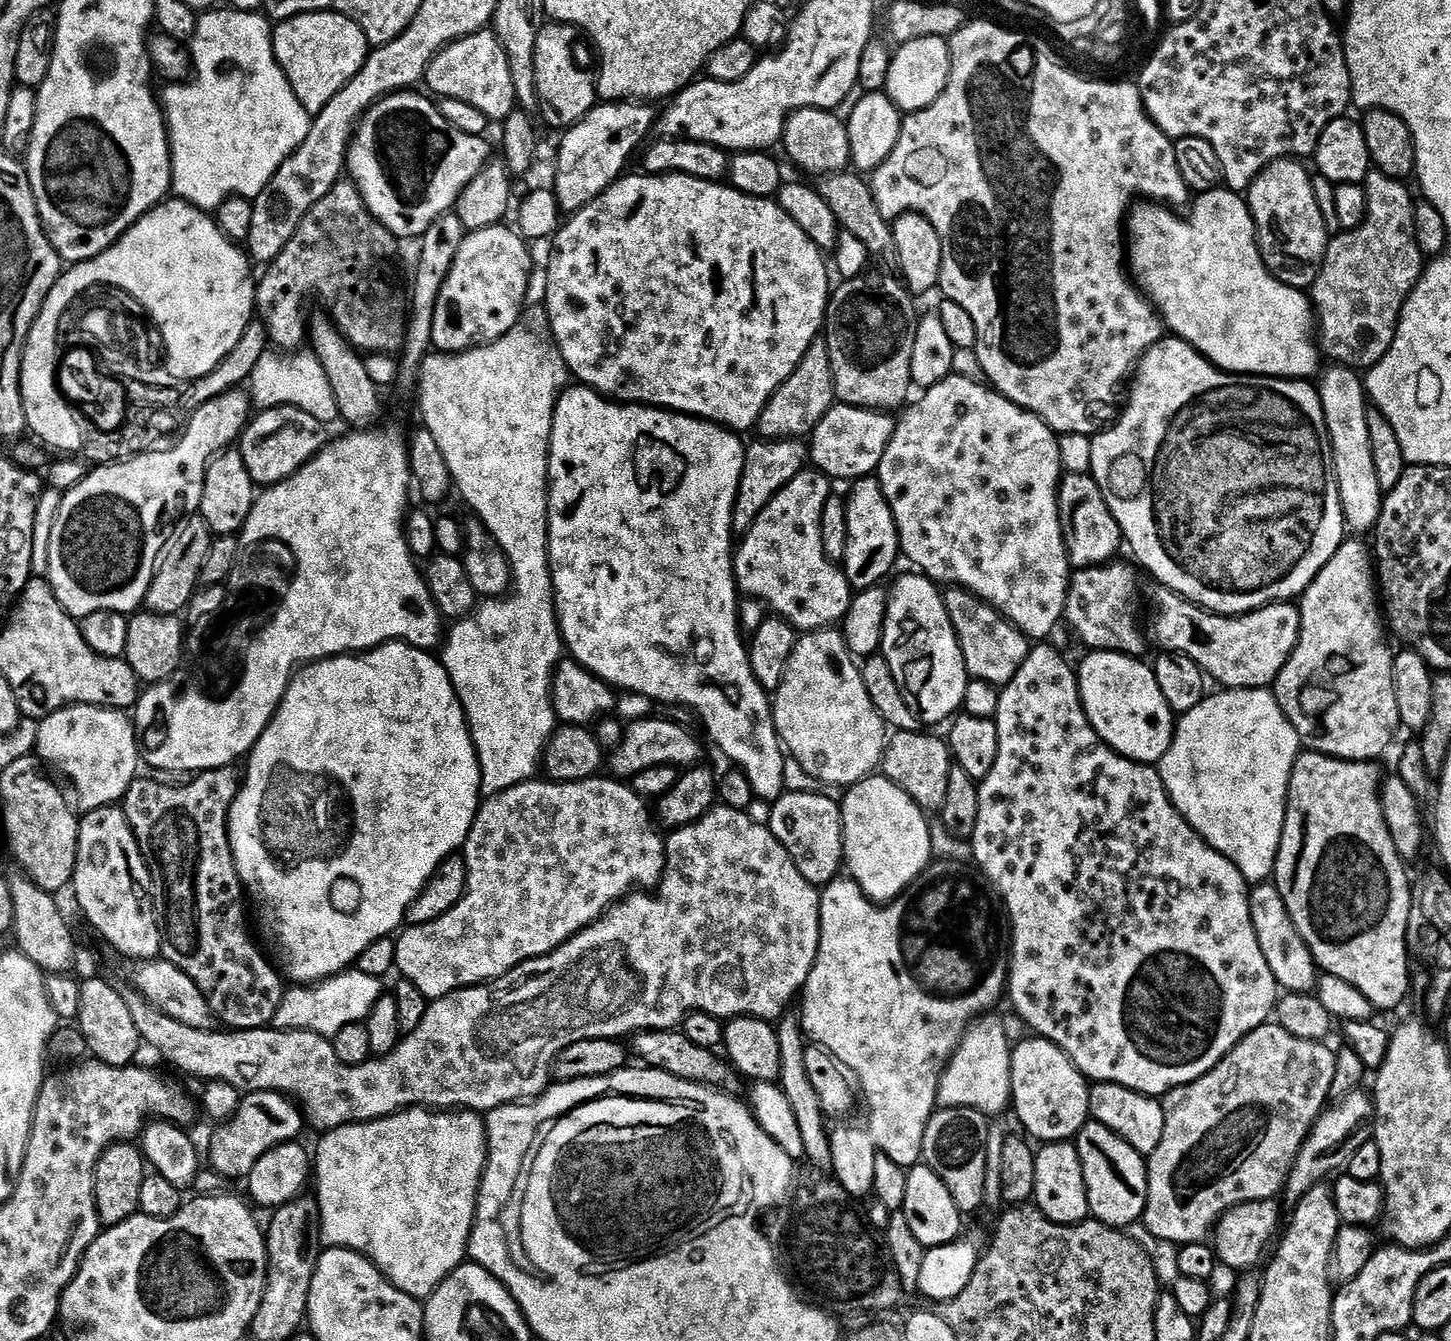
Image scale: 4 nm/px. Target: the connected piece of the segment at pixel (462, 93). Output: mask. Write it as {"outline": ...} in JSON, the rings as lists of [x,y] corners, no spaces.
{"outline":[[[486,35],[462,37],[436,53],[427,66],[426,85],[433,92],[428,91],[433,97],[466,102],[487,116],[489,121],[503,122],[514,111],[516,104],[514,82],[502,44],[495,35]]]}

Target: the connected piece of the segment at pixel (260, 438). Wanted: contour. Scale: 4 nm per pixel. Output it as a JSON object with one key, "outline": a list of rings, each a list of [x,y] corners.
{"outline":[[[294,406],[263,409],[256,415],[245,425],[238,441],[243,464],[255,485],[275,486],[287,480],[325,446],[321,422]]]}

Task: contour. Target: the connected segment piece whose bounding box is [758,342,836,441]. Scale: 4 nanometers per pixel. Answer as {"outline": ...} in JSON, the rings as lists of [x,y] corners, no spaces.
{"outline":[[[814,343],[794,374],[790,374],[790,378],[786,378],[786,382],[782,382],[780,389],[772,395],[770,402],[766,402],[760,415],[758,432],[764,435],[761,437],[765,441],[807,437],[816,423],[833,408],[835,400],[836,388],[832,384],[827,343]]]}

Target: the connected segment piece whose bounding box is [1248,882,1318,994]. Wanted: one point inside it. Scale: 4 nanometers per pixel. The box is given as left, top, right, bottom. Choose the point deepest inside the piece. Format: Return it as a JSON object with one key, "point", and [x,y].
{"point":[1294,969]}

